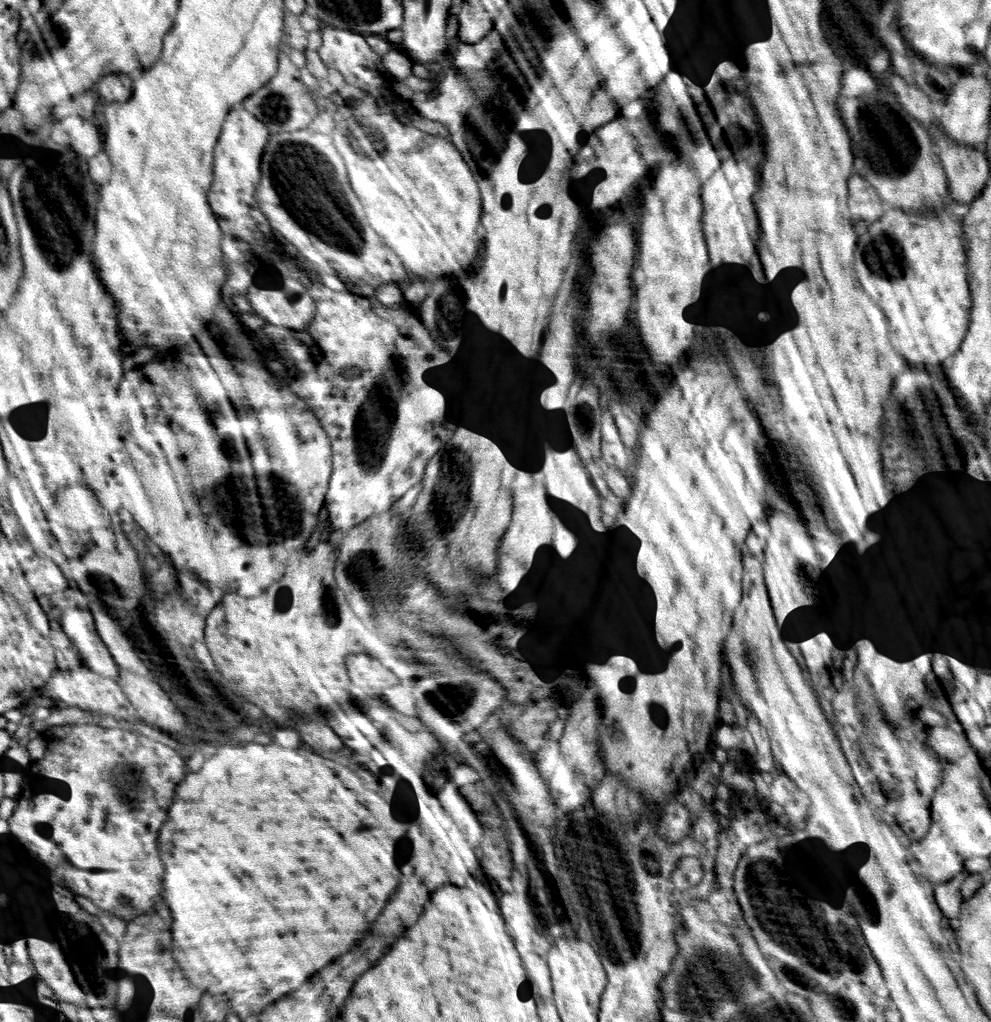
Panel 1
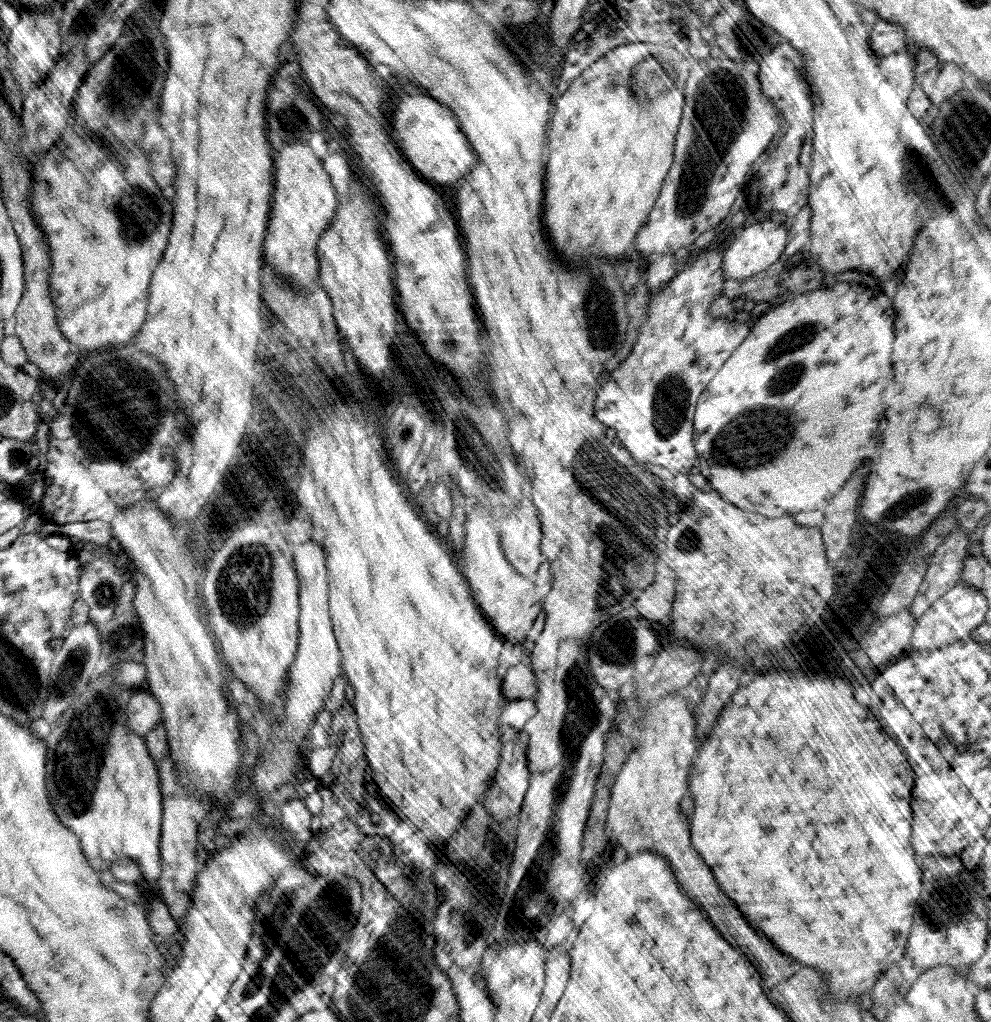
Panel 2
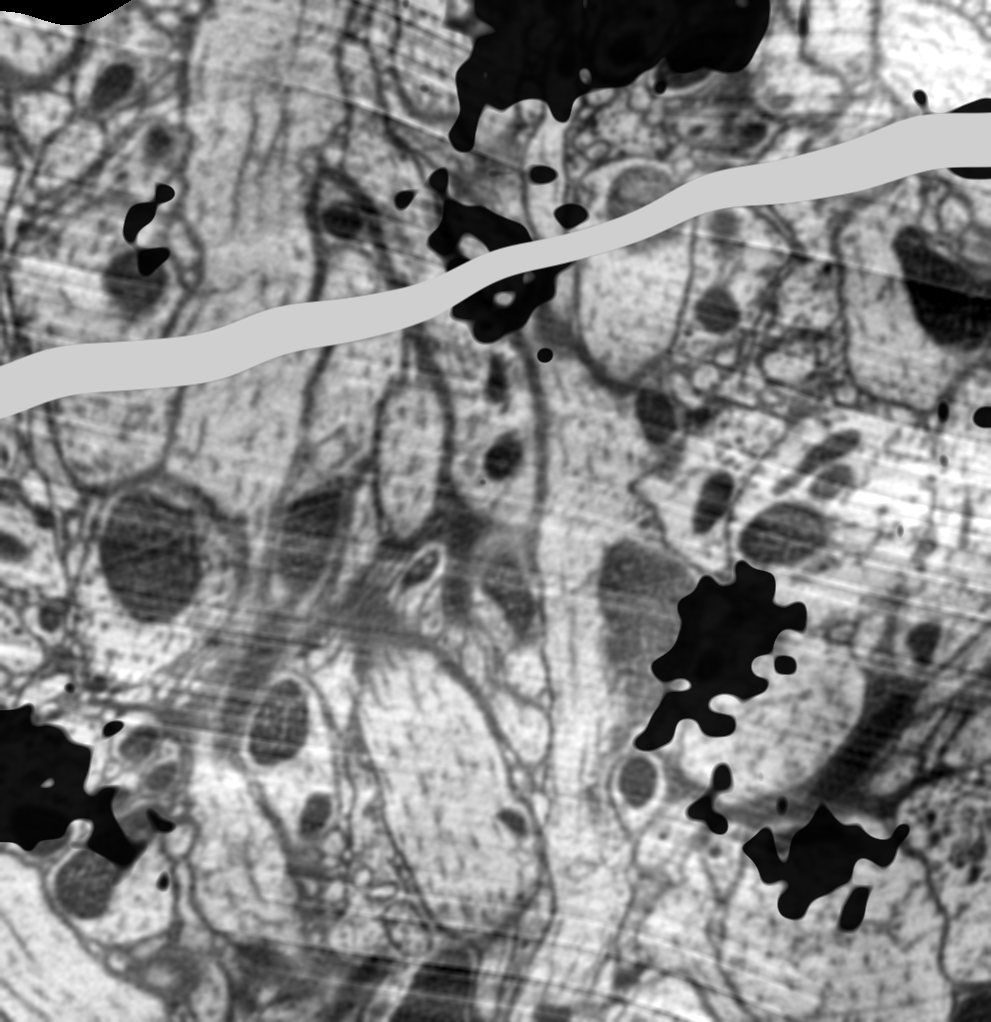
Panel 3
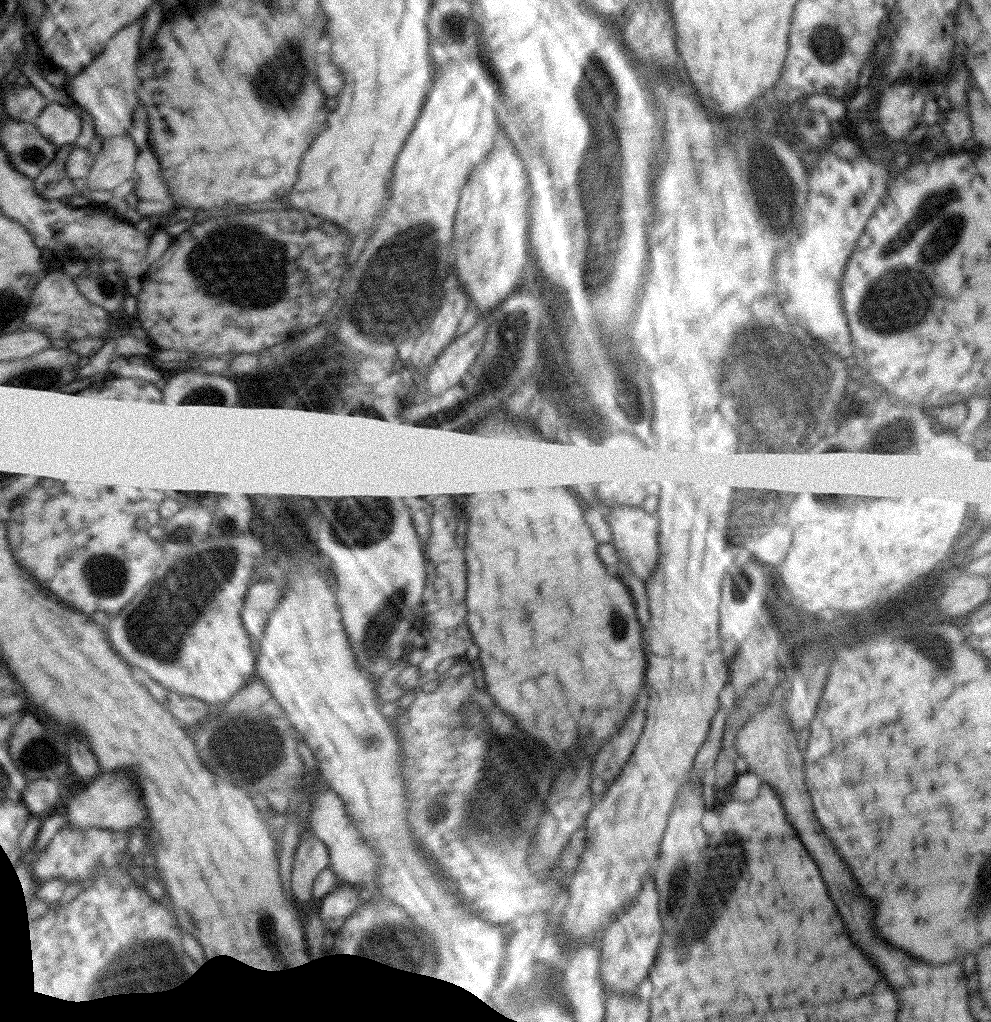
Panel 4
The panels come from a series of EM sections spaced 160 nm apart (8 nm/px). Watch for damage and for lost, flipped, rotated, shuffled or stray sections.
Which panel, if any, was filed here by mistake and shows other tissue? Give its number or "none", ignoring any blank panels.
none

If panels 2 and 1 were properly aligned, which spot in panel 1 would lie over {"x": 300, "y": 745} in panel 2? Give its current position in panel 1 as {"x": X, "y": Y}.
{"x": 782, "y": 726}

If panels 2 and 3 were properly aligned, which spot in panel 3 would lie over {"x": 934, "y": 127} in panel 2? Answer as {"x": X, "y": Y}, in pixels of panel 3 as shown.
{"x": 947, "y": 242}

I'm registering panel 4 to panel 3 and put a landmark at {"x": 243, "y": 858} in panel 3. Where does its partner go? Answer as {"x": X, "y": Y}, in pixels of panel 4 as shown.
{"x": 314, "y": 635}

